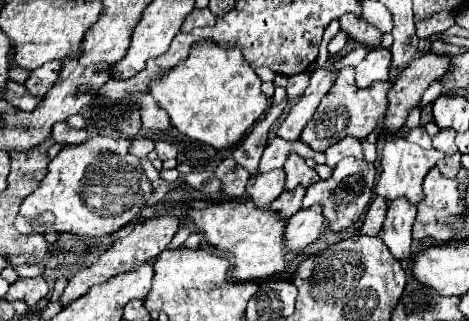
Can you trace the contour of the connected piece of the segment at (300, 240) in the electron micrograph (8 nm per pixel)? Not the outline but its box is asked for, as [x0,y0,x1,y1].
[283,205,325,255]

